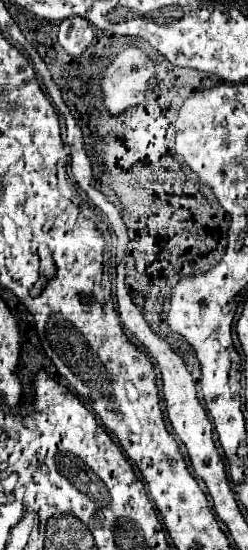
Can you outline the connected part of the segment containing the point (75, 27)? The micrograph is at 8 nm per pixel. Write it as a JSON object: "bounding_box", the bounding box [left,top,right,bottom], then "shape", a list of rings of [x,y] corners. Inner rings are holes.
{"bounding_box":[58,17,94,57],"shape":[[[68,17],[58,27],[58,43],[72,57],[82,55],[88,49],[88,45],[92,43],[92,39],[94,39],[92,27],[82,17]]]}

